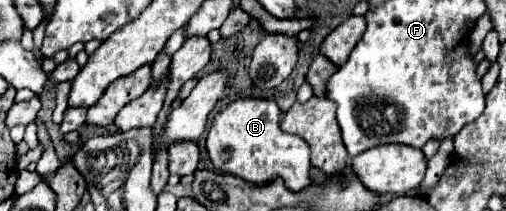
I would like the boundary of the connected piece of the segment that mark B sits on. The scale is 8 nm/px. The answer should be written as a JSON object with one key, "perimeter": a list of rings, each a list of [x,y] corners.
{"perimeter":[[[242,98],[226,106],[216,114],[206,138],[208,156],[214,168],[242,178],[250,186],[264,186],[276,178],[282,178],[286,188],[292,192],[310,186],[310,148],[302,138],[282,132],[280,120],[282,112],[274,100]]]}

